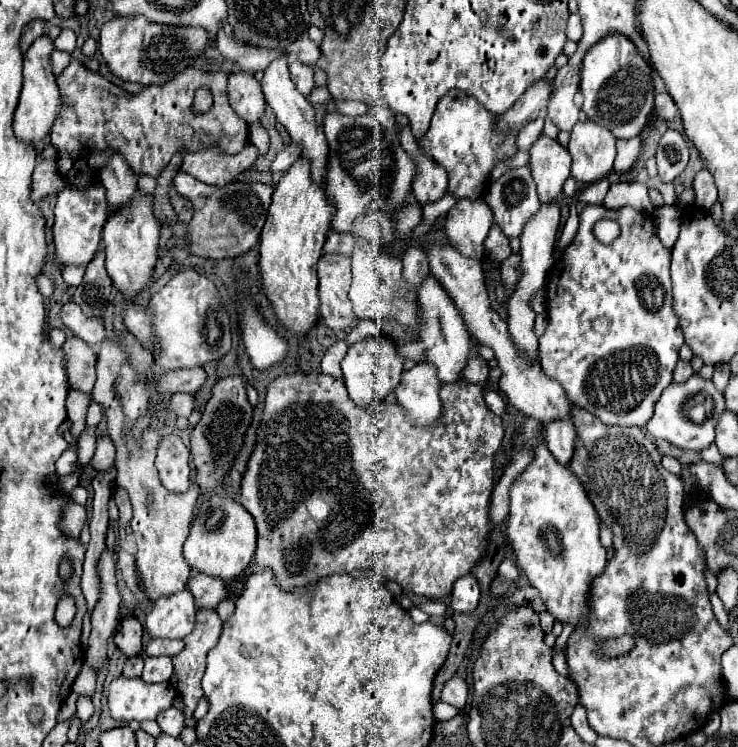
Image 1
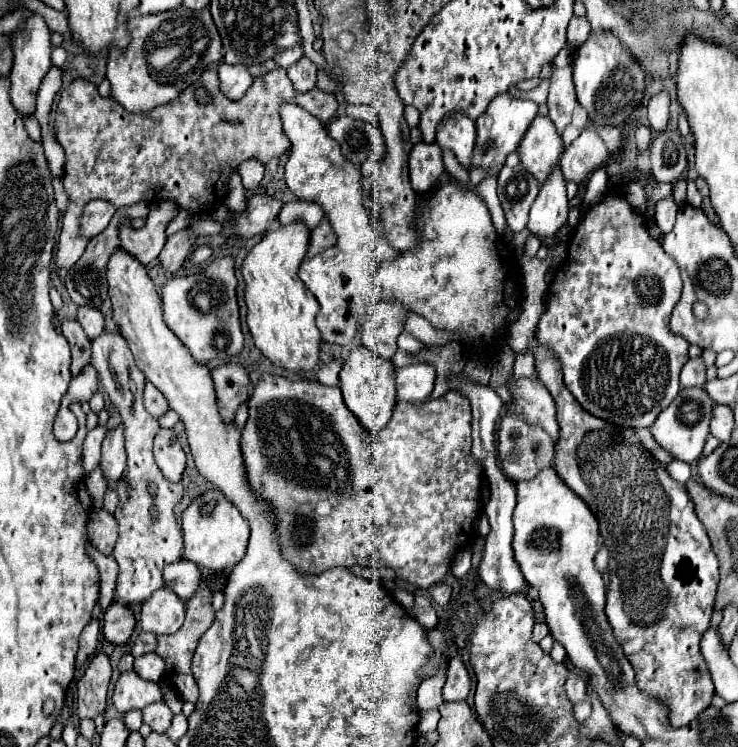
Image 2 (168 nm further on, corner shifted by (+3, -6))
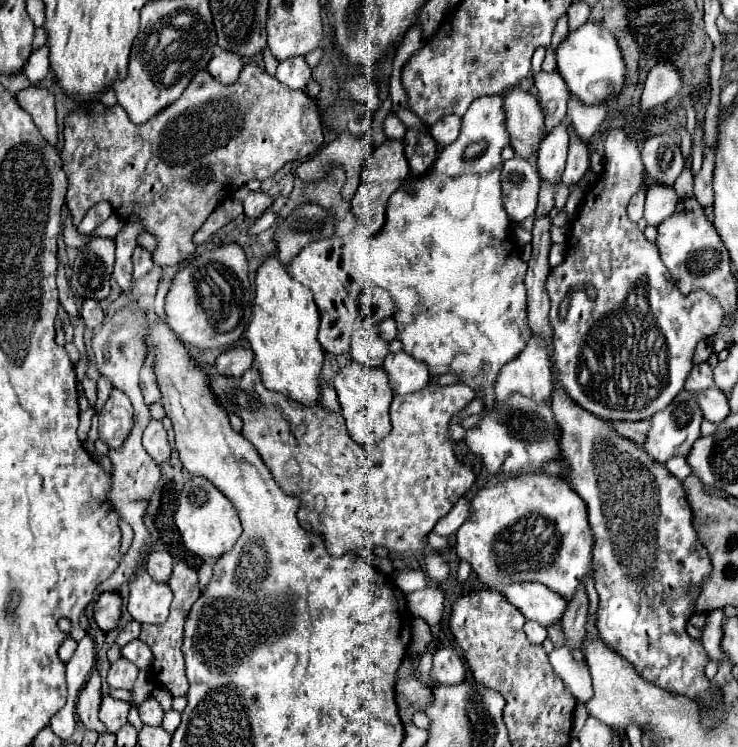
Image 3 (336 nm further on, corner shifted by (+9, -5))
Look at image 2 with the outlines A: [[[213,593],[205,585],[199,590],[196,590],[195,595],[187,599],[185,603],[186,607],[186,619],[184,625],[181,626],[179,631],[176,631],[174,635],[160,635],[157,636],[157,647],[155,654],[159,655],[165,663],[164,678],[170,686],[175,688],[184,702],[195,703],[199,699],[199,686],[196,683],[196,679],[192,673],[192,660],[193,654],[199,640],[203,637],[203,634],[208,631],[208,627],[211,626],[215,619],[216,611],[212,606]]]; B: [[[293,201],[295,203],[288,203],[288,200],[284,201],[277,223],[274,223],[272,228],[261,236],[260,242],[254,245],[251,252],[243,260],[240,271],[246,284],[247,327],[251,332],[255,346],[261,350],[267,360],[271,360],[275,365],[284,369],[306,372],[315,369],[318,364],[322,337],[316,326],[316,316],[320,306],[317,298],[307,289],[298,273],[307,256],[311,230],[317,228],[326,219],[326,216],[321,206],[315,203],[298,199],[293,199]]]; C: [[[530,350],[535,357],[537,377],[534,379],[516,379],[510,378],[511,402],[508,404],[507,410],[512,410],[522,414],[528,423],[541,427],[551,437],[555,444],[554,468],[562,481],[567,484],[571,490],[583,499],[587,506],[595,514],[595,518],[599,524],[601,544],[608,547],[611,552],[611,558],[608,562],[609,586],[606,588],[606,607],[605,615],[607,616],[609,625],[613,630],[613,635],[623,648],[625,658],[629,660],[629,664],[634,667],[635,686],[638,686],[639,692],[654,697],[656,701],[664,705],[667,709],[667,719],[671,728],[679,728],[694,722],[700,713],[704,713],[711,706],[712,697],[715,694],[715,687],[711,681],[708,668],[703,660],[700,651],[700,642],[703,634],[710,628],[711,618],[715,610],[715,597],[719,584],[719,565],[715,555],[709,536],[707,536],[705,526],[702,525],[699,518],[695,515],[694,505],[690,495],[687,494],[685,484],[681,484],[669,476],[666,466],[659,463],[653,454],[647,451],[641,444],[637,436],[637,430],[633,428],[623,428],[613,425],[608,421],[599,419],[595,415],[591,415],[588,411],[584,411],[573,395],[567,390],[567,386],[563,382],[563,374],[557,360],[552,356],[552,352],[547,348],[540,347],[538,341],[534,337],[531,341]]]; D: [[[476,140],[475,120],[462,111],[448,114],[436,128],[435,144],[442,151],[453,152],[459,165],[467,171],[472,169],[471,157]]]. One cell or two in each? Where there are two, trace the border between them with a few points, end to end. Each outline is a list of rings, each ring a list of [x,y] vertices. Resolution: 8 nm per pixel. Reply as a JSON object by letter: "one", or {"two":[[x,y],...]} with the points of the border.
{"A":"one","B":{"two":[[277,223],[285,224],[299,219],[312,229]]},"C":{"two":[[537,376],[555,403],[555,415],[559,428],[555,444]]},"D":"one"}

